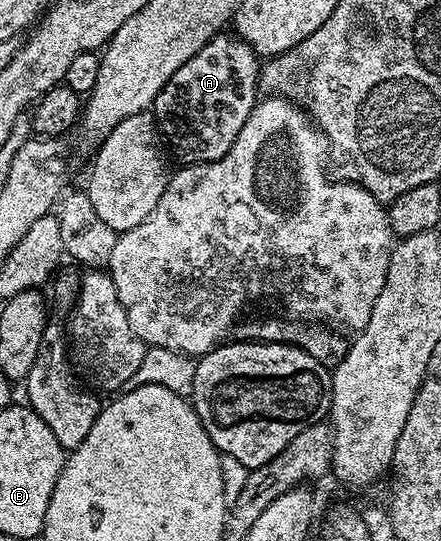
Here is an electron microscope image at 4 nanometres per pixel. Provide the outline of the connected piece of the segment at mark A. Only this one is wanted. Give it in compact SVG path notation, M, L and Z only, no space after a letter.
M231 32L210 38L161 88L153 113L162 141L180 158L180 163L216 162L233 148L237 132L249 120L260 93L261 58L248 42Z

